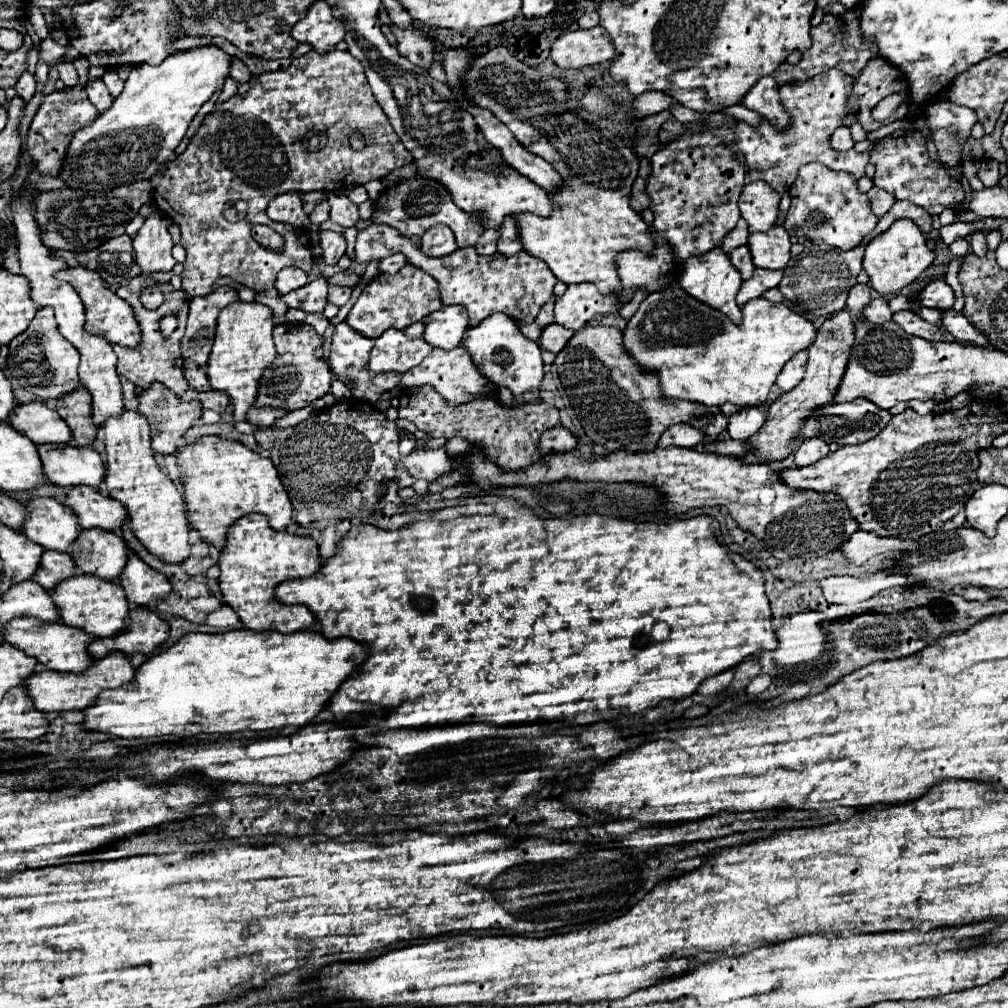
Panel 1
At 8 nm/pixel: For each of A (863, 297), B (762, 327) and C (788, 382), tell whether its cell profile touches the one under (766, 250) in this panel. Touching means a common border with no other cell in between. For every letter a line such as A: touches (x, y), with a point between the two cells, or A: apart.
A: apart
B: apart
C: apart

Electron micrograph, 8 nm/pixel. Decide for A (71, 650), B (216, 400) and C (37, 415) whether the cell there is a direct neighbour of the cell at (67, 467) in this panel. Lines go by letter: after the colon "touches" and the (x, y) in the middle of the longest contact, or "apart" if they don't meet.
A: apart
B: apart
C: touches (55, 444)

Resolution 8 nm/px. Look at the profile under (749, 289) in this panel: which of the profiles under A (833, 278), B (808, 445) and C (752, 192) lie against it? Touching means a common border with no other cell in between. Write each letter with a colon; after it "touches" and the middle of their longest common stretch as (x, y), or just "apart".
A: touches (781, 279)
B: apart
C: apart

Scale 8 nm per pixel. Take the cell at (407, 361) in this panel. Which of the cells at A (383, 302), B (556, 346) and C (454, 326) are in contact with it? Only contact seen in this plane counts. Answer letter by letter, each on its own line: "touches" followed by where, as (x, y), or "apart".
A: touches (389, 328)
B: apart
C: touches (427, 341)

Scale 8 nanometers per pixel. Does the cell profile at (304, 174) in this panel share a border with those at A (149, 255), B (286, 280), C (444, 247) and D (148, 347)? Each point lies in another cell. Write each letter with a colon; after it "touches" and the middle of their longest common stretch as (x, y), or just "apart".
A: touches (163, 213)
B: touches (289, 266)
C: apart
D: touches (186, 293)

